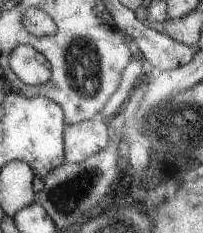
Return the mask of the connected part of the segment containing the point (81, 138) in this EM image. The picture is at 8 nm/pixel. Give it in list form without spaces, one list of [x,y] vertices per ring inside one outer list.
[[[94,118],[67,126],[62,135],[64,163],[79,163],[100,152],[108,140],[108,126]]]

